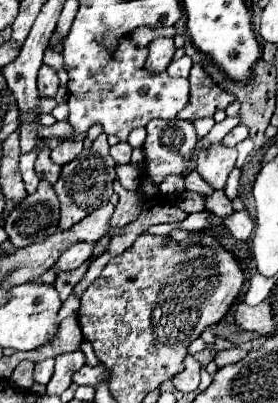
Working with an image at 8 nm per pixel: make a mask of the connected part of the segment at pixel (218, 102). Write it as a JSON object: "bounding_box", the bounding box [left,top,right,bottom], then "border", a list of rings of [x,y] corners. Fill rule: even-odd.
{"bounding_box":[179,65,235,121],"border":[[[193,65],[189,73],[191,97],[189,103],[179,111],[179,119],[195,121],[203,117],[213,117],[217,111],[225,111],[227,105],[235,101],[235,97],[221,87],[217,87],[211,77],[201,69],[201,65]]]}

